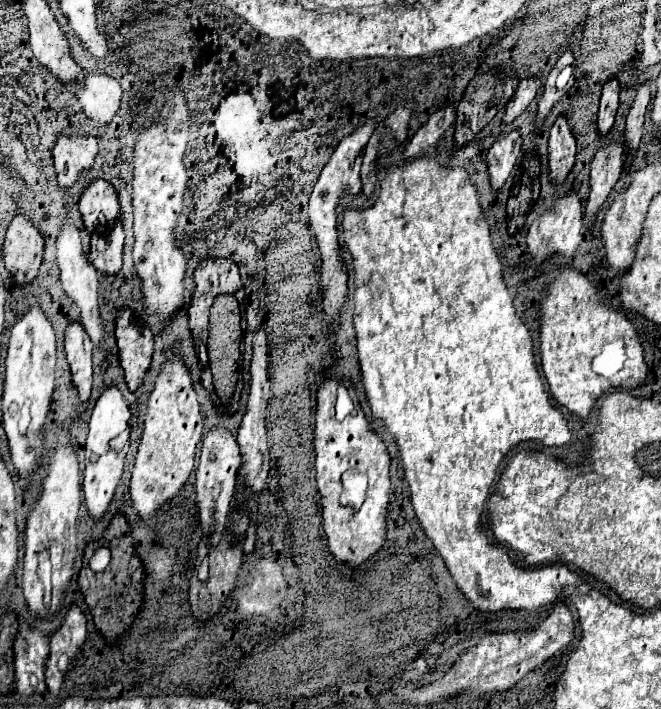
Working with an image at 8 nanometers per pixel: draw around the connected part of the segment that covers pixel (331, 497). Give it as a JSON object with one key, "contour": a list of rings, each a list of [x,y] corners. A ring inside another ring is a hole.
{"contour":[[[326,376],[318,388],[316,396],[316,480],[318,492],[322,494],[322,518],[324,518],[324,532],[328,536],[330,552],[336,560],[348,562],[352,568],[360,566],[368,560],[386,538],[386,506],[388,506],[388,492],[390,492],[390,456],[386,450],[386,442],[382,436],[370,426],[362,408],[354,416],[346,420],[336,420],[334,416],[334,402],[336,402],[336,380]],[[346,472],[360,472],[368,478],[366,498],[362,506],[352,512],[348,506],[340,504],[340,496],[344,492],[342,476]]]}

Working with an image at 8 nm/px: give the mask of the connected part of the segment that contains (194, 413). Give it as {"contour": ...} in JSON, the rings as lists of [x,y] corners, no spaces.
{"contour":[[[172,354],[162,364],[154,382],[154,390],[150,392],[144,418],[144,434],[140,438],[136,464],[130,478],[130,494],[140,516],[148,516],[158,510],[186,484],[194,466],[194,450],[200,442],[202,426],[204,418],[192,380],[192,368],[180,354]]]}

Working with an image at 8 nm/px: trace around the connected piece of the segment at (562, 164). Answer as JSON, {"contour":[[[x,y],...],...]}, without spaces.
{"contour":[[[560,114],[550,130],[550,142],[548,142],[548,162],[550,162],[550,178],[556,184],[562,184],[566,174],[570,172],[574,164],[576,154],[576,140],[570,132],[570,126],[566,122],[566,116]]]}

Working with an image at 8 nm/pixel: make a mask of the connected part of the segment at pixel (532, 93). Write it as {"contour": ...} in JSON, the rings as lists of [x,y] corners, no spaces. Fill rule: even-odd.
{"contour":[[[528,76],[524,80],[520,80],[516,92],[512,94],[510,102],[506,104],[506,114],[504,114],[504,122],[512,122],[516,116],[520,116],[524,112],[524,108],[536,98],[538,90],[540,90],[542,82],[540,76]]]}

